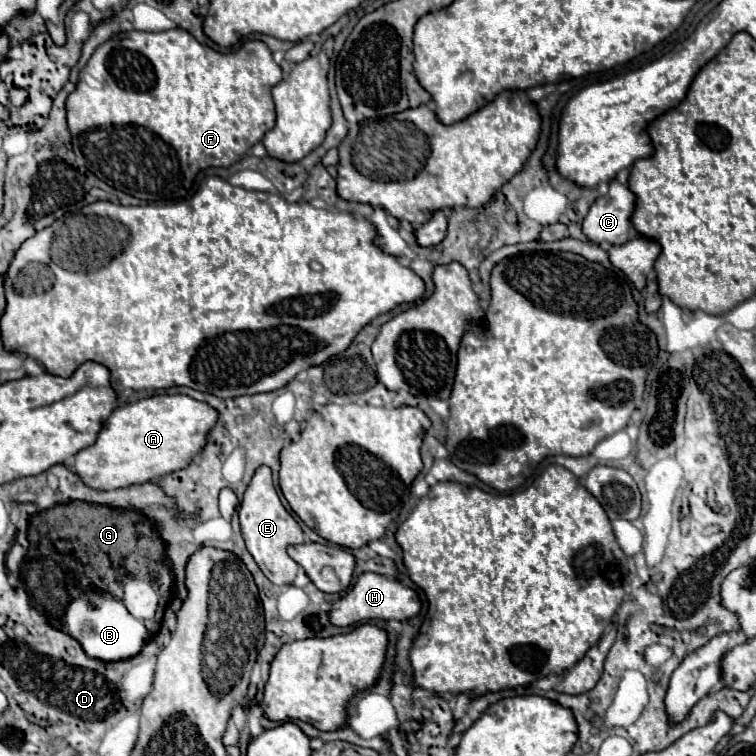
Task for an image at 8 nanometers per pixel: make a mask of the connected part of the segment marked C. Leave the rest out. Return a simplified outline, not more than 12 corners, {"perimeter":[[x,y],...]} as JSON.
{"perimeter":[[612,179],[584,217],[594,243],[624,245],[636,195]]}

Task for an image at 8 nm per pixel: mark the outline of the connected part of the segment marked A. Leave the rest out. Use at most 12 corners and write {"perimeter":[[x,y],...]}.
{"perimeter":[[188,395],[110,415],[74,471],[102,491],[202,453],[218,415]]}

